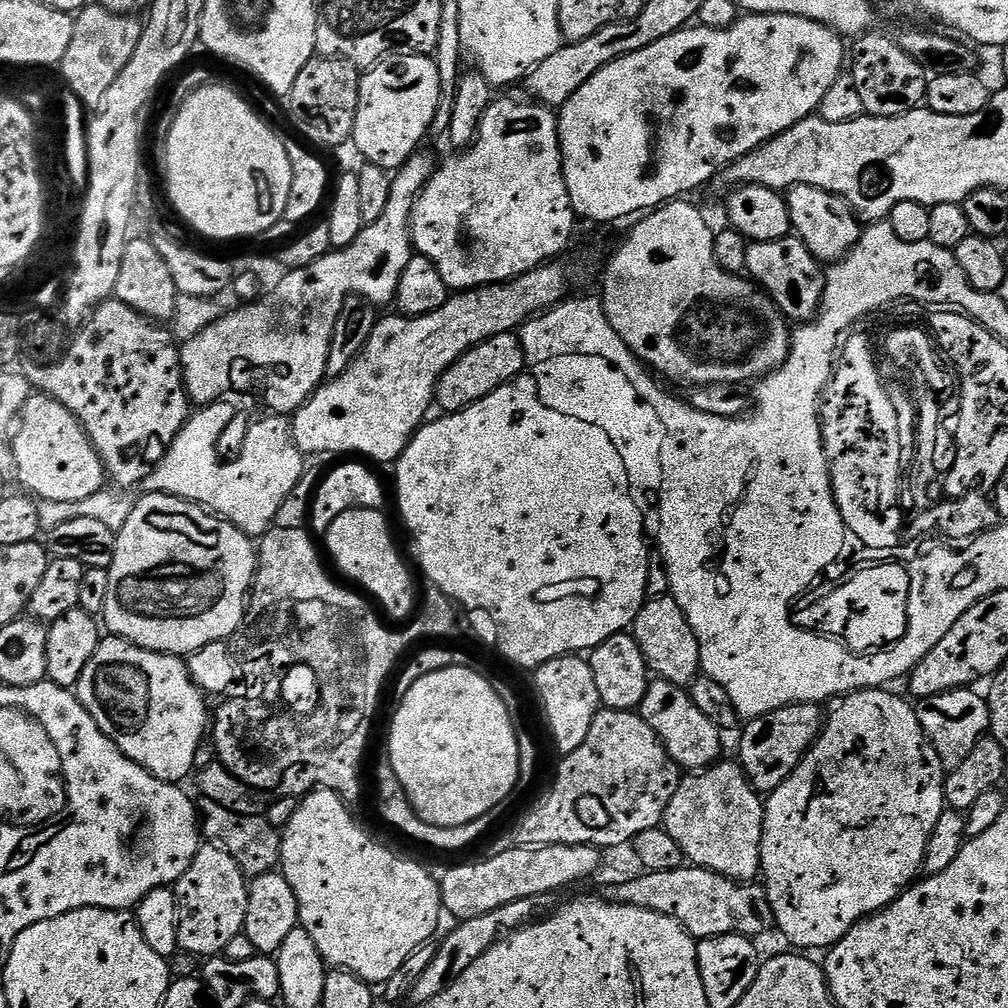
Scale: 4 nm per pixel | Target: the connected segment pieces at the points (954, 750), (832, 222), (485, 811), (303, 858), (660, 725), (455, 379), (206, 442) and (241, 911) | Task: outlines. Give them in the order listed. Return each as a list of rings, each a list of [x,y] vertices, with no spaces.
[[[971,687],[955,688],[953,692],[943,692],[937,696],[925,696],[915,705],[918,722],[922,722],[922,730],[926,738],[934,746],[938,758],[945,769],[951,770],[962,766],[970,750],[978,746],[978,742],[989,735],[992,727],[988,701]]]
[[[799,184],[787,189],[786,199],[792,219],[792,232],[808,247],[816,260],[821,262],[842,260],[860,241],[861,217],[841,196],[821,188]]]
[[[457,666],[455,668],[443,668],[434,674],[426,674],[406,690],[404,696],[399,697],[400,705],[392,716],[392,729],[388,732],[388,760],[390,771],[396,775],[398,782],[404,788],[408,801],[412,808],[428,824],[439,828],[453,828],[454,826],[466,826],[466,822],[474,822],[478,818],[489,815],[493,810],[499,809],[500,804],[514,791],[518,782],[518,770],[520,769],[520,755],[518,754],[518,738],[516,737],[517,725],[511,714],[506,710],[506,702],[498,698],[495,683],[487,680],[480,672],[475,672],[472,666]]]
[[[312,790],[303,799],[297,803],[290,822],[282,830],[278,865],[279,871],[284,873],[286,882],[290,882],[290,890],[294,890],[294,898],[298,902],[298,910],[300,911],[299,927],[304,928],[306,934],[310,934],[310,938],[314,938],[314,946],[318,946],[318,954],[324,959],[325,965],[336,970],[352,972],[358,979],[373,986],[383,986],[390,978],[394,978],[395,972],[402,967],[402,962],[406,962],[406,958],[410,958],[410,954],[414,954],[414,950],[418,950],[418,946],[427,944],[433,939],[432,935],[435,934],[436,927],[440,924],[440,916],[442,917],[440,885],[437,877],[432,877],[418,861],[407,860],[404,856],[395,856],[386,845],[379,844],[372,836],[367,836],[360,829],[359,822],[348,813],[351,812],[349,805],[340,799],[337,792]]]
[[[656,678],[651,681],[642,698],[638,714],[654,730],[654,734],[664,743],[670,758],[681,770],[703,770],[712,767],[721,759],[720,736],[717,728],[698,706],[694,706],[687,687]]]
[[[507,332],[498,334],[486,342],[479,344],[477,348],[471,348],[466,355],[453,362],[442,374],[442,378],[436,383],[437,405],[441,404],[445,413],[461,412],[466,406],[486,398],[498,386],[510,382],[514,377],[525,371],[526,361],[524,347],[520,344],[519,335]]]
[[[228,403],[206,404],[193,411],[166,455],[145,478],[142,488],[145,493],[189,500],[228,520],[248,536],[259,538],[268,527],[275,525],[282,502],[286,502],[290,490],[298,486],[306,471],[306,456],[294,442],[291,423],[283,415],[268,414],[265,420],[249,426],[240,444],[240,453],[229,464],[223,464],[216,447],[236,416],[235,406]]]
[[[211,842],[200,847],[186,874],[174,885],[176,906],[180,909],[180,948],[201,958],[219,957],[226,942],[243,933],[248,885],[244,872],[230,853]]]

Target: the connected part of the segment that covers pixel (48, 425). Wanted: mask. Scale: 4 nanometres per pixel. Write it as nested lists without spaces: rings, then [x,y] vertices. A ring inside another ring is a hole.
[[[33,394],[28,397],[14,429],[12,453],[14,454],[14,476],[20,479],[20,484],[24,487],[21,489],[40,502],[49,500],[52,504],[80,504],[83,500],[98,495],[100,487],[106,484],[104,464],[92,444],[92,439],[84,433],[78,418],[52,396]]]

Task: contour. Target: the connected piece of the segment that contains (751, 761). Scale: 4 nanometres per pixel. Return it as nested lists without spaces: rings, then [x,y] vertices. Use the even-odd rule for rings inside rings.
[[[791,704],[782,706],[782,710],[774,710],[757,720],[749,720],[743,726],[744,733],[740,736],[740,757],[738,763],[744,769],[744,777],[752,784],[752,789],[758,794],[773,792],[786,778],[790,778],[792,771],[800,765],[802,758],[812,749],[816,739],[820,736],[822,727],[822,710],[820,704]]]

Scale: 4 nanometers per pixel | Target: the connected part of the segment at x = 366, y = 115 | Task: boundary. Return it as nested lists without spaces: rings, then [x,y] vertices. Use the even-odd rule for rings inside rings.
[[[392,54],[372,65],[360,77],[358,94],[358,114],[354,118],[351,143],[365,156],[374,168],[395,170],[401,168],[410,157],[417,155],[424,135],[429,135],[434,122],[434,110],[438,110],[438,98],[442,81],[440,68],[428,54]]]

